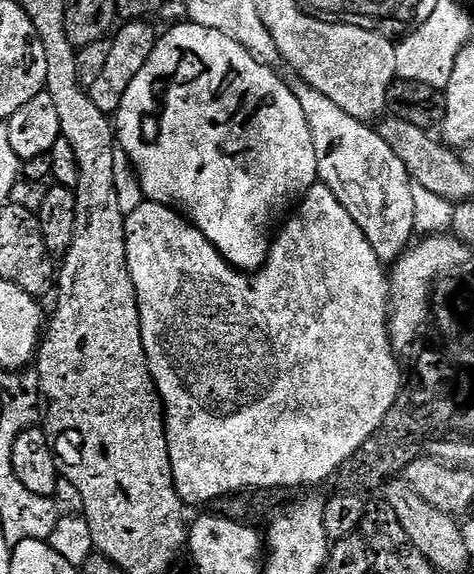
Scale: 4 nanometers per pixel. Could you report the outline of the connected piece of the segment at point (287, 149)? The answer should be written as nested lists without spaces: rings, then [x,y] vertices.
[[[182,22],[182,26],[173,26],[166,34],[164,31],[158,37],[157,47],[151,52],[151,60],[147,60],[147,64],[143,64],[143,72],[139,72],[135,80],[131,80],[131,88],[127,88],[127,96],[123,96],[123,104],[115,115],[115,137],[120,149],[132,162],[137,181],[141,184],[141,193],[148,201],[172,206],[188,215],[193,225],[200,228],[203,236],[207,236],[213,247],[238,270],[259,270],[269,255],[271,231],[290,213],[294,203],[304,198],[312,186],[318,185],[317,153],[309,121],[293,94],[292,85],[288,81],[285,83],[276,74],[278,71],[274,67],[260,62],[254,54],[247,52],[247,48],[243,48],[243,44],[223,32],[201,26],[198,22]]]

